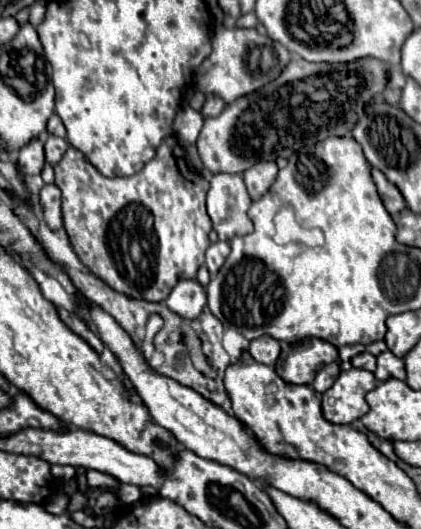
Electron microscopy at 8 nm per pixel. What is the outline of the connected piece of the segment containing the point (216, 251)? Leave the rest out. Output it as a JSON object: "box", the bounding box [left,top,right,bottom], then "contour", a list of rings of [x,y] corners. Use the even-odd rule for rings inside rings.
{"box":[206,241,230,277],"contour":[[[216,241],[216,243],[212,243],[208,247],[208,251],[206,251],[206,267],[208,267],[212,277],[220,271],[220,267],[224,265],[228,255],[230,255],[230,245],[226,241]]]}

